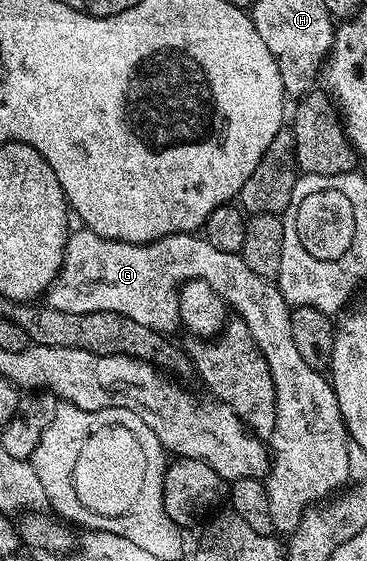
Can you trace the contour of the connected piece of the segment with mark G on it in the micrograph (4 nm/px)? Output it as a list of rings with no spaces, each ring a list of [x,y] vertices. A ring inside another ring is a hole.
[[[88,229],[74,230],[69,236],[67,245],[65,246],[65,256],[63,257],[63,265],[61,271],[55,277],[55,281],[50,285],[47,292],[48,306],[55,309],[63,309],[63,313],[95,313],[96,311],[114,311],[123,317],[127,317],[131,321],[139,321],[139,325],[147,325],[147,329],[155,329],[162,333],[173,333],[169,331],[178,330],[181,314],[179,313],[179,301],[177,293],[182,283],[188,279],[202,279],[207,281],[207,285],[211,285],[211,289],[215,289],[215,293],[219,293],[219,297],[231,308],[232,314],[236,318],[242,319],[247,325],[247,329],[251,329],[251,337],[255,337],[255,341],[259,345],[259,349],[263,353],[263,357],[267,361],[267,365],[271,369],[271,377],[275,385],[275,397],[277,398],[277,416],[275,417],[275,429],[273,430],[273,438],[271,440],[271,462],[269,464],[269,474],[265,476],[263,482],[267,489],[267,502],[271,505],[271,521],[274,528],[278,532],[292,533],[299,525],[302,515],[310,510],[314,505],[320,504],[322,501],[328,500],[330,497],[336,496],[350,482],[348,469],[348,455],[351,446],[349,432],[345,429],[345,422],[339,413],[339,401],[333,392],[333,384],[322,372],[311,369],[311,365],[307,365],[307,361],[303,361],[303,356],[299,353],[294,339],[291,337],[291,317],[290,306],[281,296],[281,290],[277,288],[276,282],[259,277],[259,273],[251,273],[251,269],[247,269],[247,265],[241,260],[238,253],[223,253],[223,249],[215,249],[215,245],[211,245],[204,237],[197,233],[186,233],[183,235],[168,235],[162,239],[157,239],[153,243],[128,243],[127,241],[115,241],[107,237],[99,237],[94,231]]]

